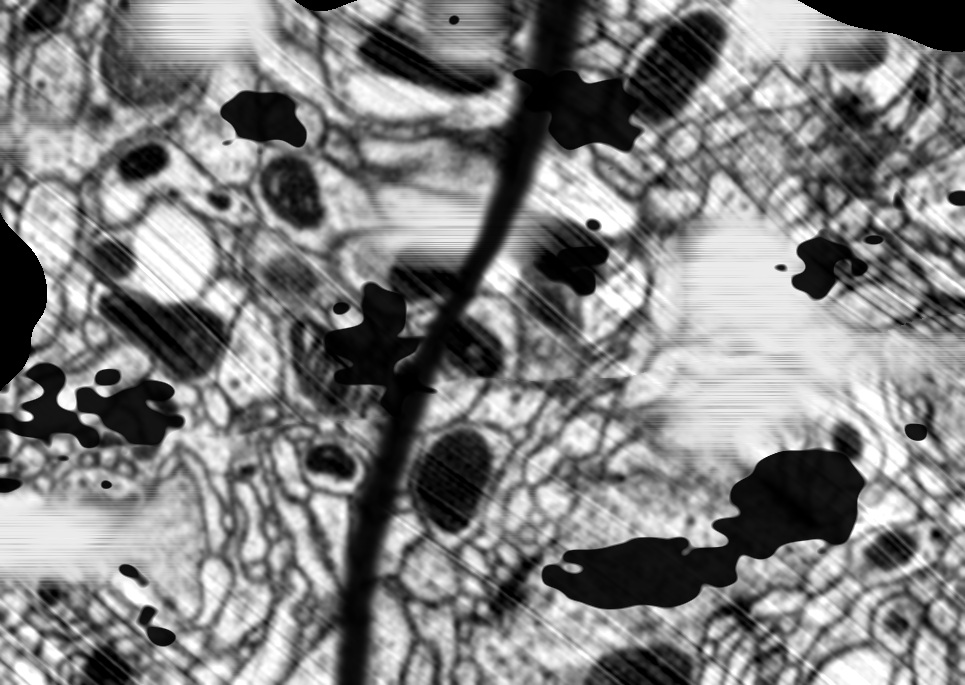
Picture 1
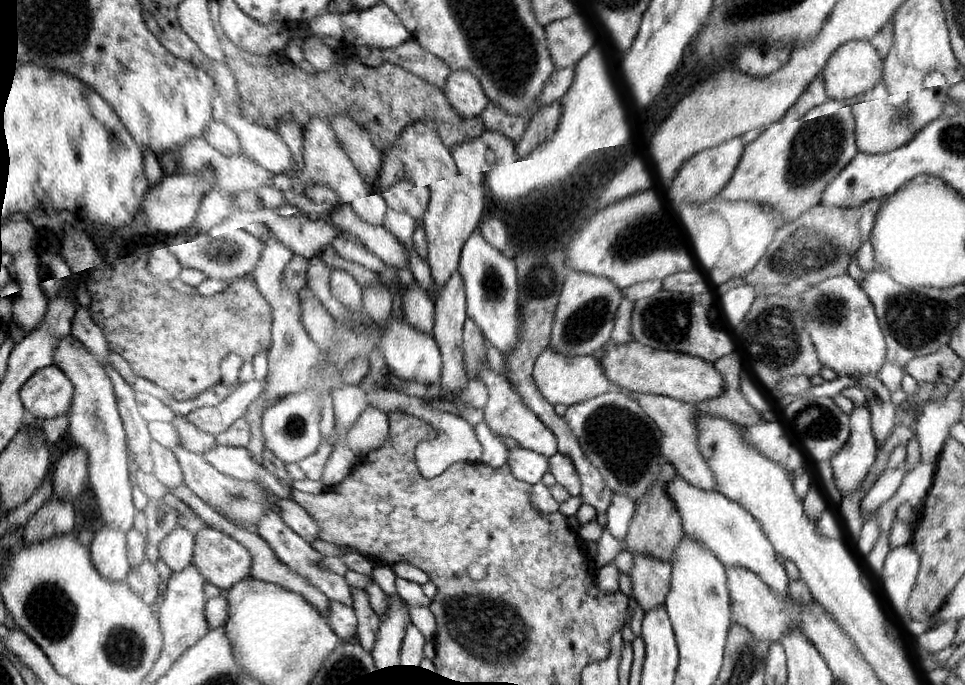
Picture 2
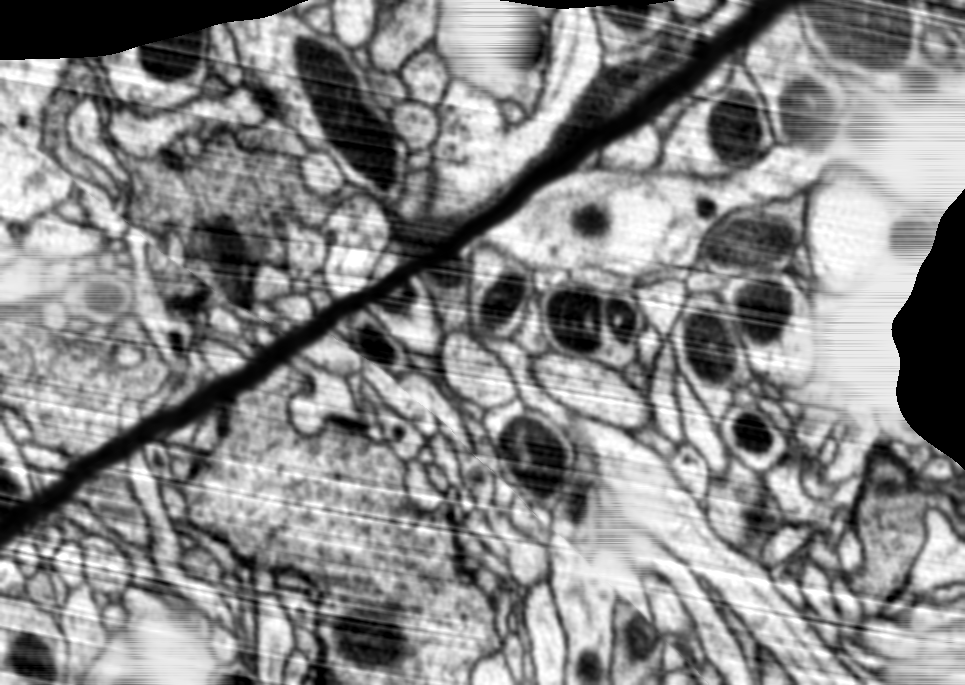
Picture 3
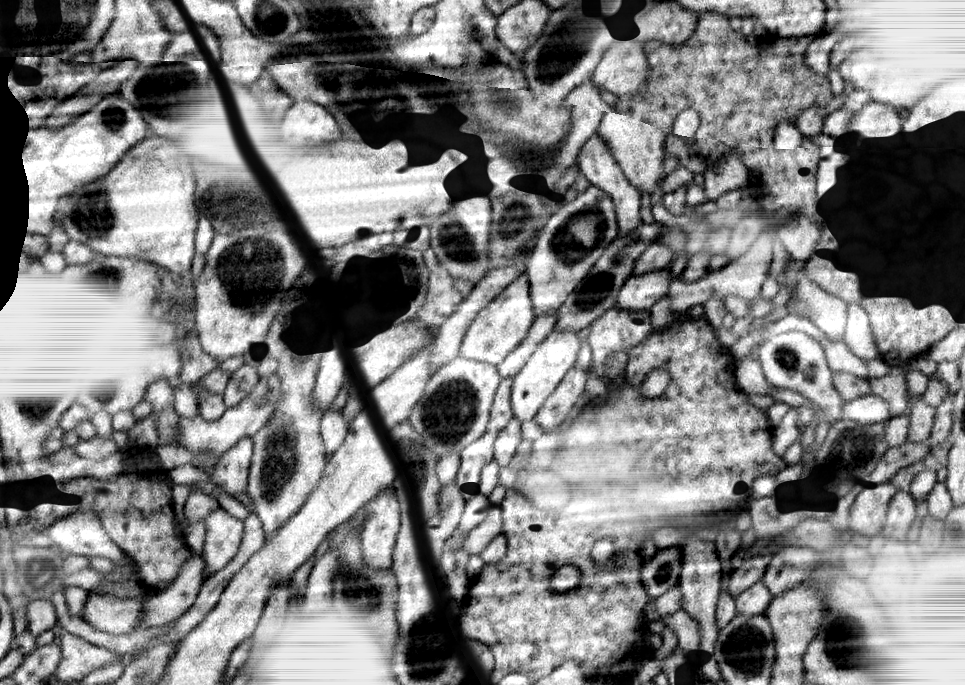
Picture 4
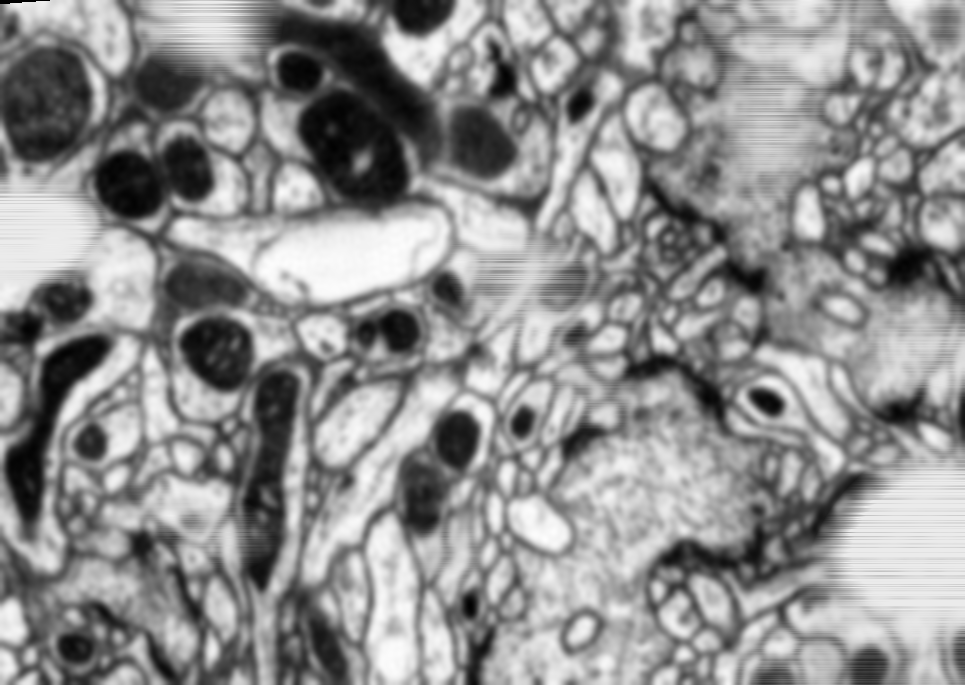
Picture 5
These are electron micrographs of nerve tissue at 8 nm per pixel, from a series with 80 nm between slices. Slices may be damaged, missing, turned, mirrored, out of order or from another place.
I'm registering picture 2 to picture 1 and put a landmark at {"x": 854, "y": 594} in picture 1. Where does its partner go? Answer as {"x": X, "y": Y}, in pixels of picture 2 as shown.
{"x": 275, "y": 539}

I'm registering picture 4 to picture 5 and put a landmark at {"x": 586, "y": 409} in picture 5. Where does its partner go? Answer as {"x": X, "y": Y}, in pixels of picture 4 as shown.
{"x": 604, "y": 380}

